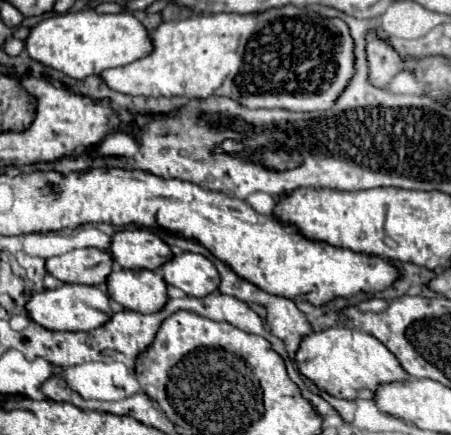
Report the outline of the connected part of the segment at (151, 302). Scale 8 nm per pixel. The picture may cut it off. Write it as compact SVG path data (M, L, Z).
M114 270L106 278L106 290L122 308L136 312L158 312L166 300L164 278L152 270Z

